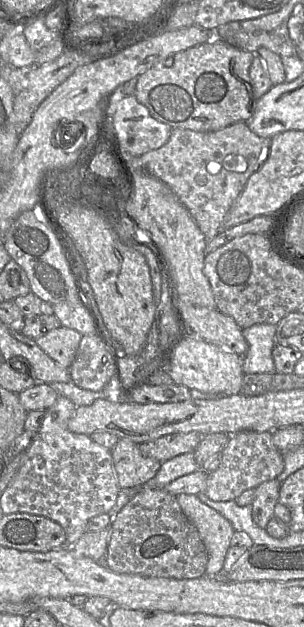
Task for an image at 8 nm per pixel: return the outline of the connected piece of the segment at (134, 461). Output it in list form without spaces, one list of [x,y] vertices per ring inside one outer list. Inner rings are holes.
[[[119,438],[111,450],[114,470],[121,490],[136,489],[154,478],[161,462],[144,456],[139,444]]]

